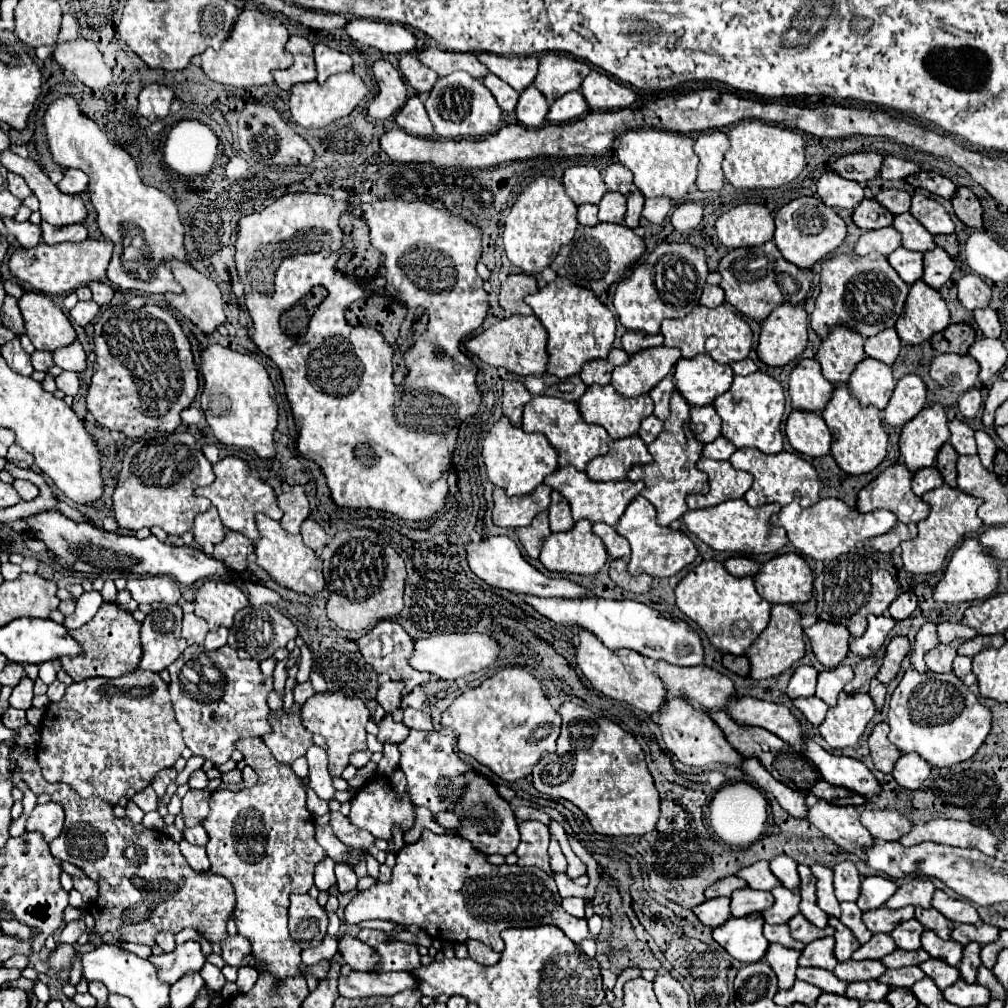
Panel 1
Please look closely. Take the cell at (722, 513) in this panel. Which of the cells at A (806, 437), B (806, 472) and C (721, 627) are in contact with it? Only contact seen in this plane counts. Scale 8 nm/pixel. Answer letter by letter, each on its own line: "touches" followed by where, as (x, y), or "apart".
A: apart
B: touches (752, 506)
C: touches (739, 553)

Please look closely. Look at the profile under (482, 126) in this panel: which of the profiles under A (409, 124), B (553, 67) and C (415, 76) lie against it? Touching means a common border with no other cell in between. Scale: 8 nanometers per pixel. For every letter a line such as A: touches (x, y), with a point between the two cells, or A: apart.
A: touches (428, 117)
B: apart
C: touches (432, 87)

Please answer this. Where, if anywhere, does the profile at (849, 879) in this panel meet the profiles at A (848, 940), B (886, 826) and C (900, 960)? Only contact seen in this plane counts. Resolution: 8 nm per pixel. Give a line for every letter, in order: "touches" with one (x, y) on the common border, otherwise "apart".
A: apart
B: apart
C: apart

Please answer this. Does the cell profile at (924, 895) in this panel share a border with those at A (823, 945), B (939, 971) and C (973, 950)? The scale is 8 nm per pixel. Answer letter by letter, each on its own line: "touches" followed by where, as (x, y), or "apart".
A: apart
B: apart
C: apart

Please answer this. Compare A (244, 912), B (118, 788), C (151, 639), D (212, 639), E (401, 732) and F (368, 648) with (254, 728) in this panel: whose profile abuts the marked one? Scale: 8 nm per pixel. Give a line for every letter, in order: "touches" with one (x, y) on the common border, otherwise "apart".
A: touches (246, 738)
B: touches (175, 716)
C: touches (174, 660)
D: touches (213, 649)
E: apart
F: apart

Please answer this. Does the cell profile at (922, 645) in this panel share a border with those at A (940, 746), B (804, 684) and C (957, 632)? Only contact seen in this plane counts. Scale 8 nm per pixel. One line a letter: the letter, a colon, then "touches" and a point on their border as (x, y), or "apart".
A: touches (918, 671)
B: apart
C: touches (937, 633)

